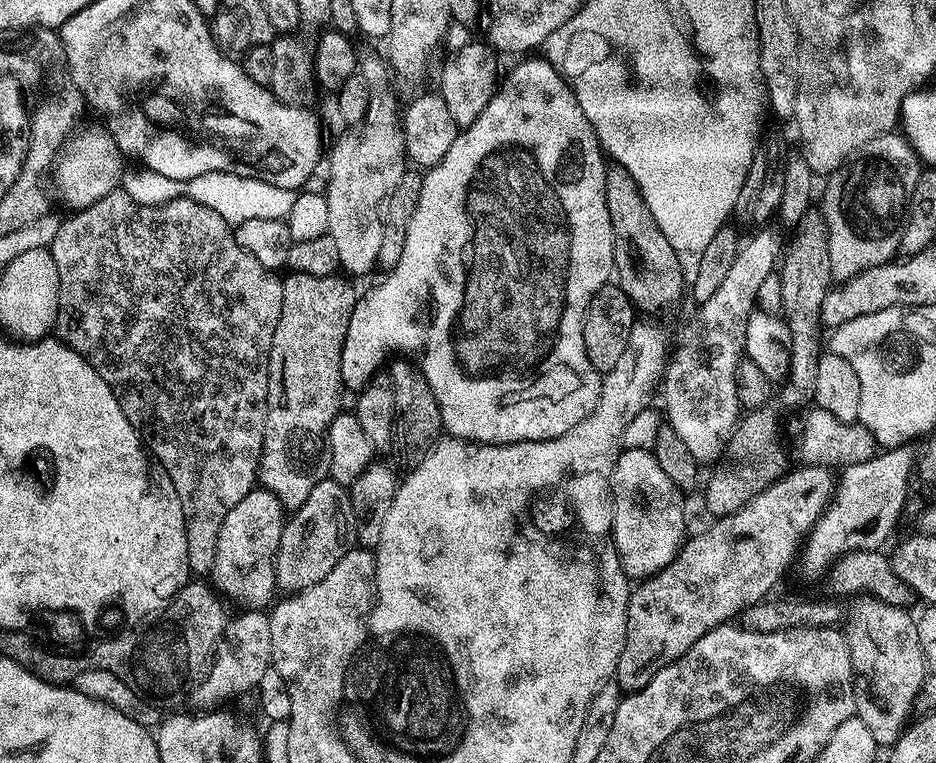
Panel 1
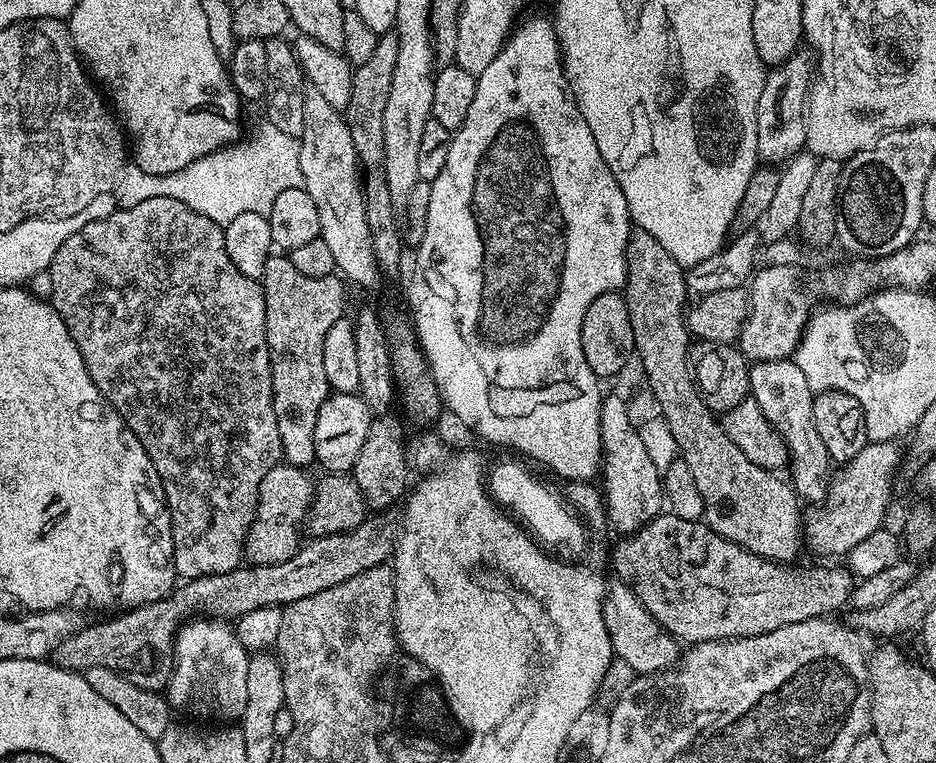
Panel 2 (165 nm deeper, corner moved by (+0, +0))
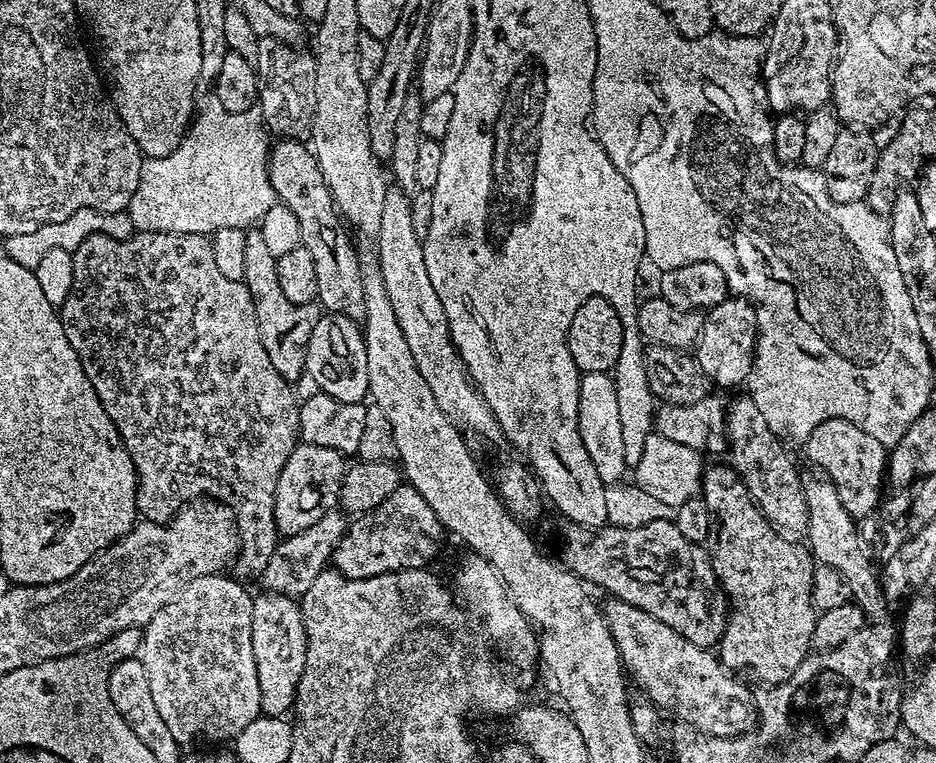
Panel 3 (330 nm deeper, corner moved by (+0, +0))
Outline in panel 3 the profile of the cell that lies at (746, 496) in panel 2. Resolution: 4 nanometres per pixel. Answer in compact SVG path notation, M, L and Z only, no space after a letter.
M711 464L705 467L700 478L700 491L710 510L710 555L714 574L718 578L724 595L728 597L728 625L718 645L718 659L725 669L736 674L749 672L756 680L767 686L784 683L802 666L810 654L814 626L818 615L812 605L812 553L803 543L791 544L785 533L777 530L762 514L762 510L746 490L742 478L729 466Z

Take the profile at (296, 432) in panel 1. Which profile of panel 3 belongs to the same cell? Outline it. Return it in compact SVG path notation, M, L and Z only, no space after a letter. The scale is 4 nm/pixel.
M259 230L246 231L246 274L243 282L250 290L250 298L254 302L254 310L258 318L258 334L262 334L262 346L266 346L266 354L270 354L270 362L274 362L274 370L282 374L289 382L296 382L306 372L306 350L310 342L310 334L314 334L314 326L318 326L322 315L319 303L299 304L290 302L282 292L278 282L276 256L270 254L266 242Z

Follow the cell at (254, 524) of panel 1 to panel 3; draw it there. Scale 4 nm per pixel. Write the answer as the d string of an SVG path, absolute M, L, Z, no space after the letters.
M297 443L290 458L286 458L286 466L282 466L282 474L278 474L278 490L274 494L274 522L281 537L302 534L322 514L337 507L345 471L345 453L330 450L330 446Z

